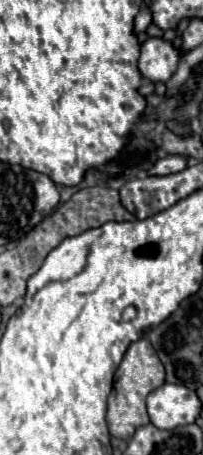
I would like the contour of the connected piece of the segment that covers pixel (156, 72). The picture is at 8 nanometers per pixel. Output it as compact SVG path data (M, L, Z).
M147 39L141 45L139 73L151 83L167 83L179 63L179 51L163 39Z

